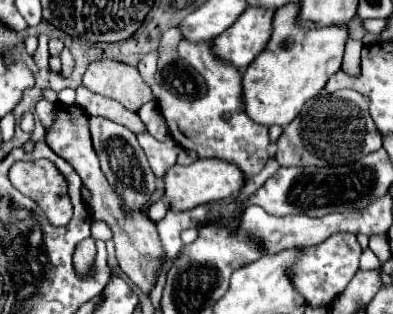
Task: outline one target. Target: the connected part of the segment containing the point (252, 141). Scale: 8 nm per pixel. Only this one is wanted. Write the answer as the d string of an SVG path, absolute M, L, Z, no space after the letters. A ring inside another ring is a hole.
M181 40L177 46L177 54L187 60L207 82L207 96L203 100L195 100L190 96L175 96L169 90L163 90L155 82L155 70L159 60L159 50L149 52L137 66L141 72L141 78L151 86L153 98L161 108L161 114L165 116L171 136L177 144L181 144L187 150L195 150L199 158L219 158L237 164L247 178L261 172L265 162L269 160L269 128L259 126L257 122L251 122L247 118L245 106L243 106L243 90L241 90L241 70L235 66L229 66L229 62L217 58L211 52L213 42L187 42ZM229 112L231 120L223 120L223 114Z

